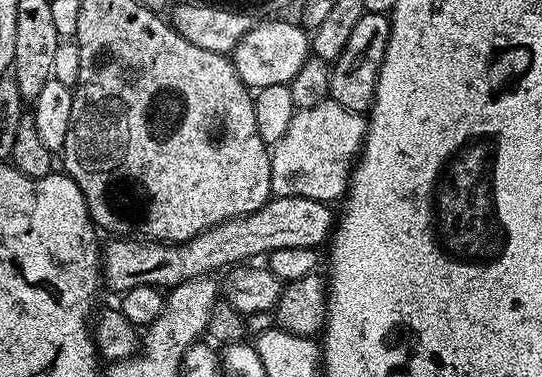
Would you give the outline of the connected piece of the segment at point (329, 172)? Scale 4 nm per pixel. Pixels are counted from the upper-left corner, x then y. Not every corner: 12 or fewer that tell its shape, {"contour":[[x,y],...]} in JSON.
{"contour":[[336,100],[298,110],[271,152],[271,190],[346,193],[367,120]]}

